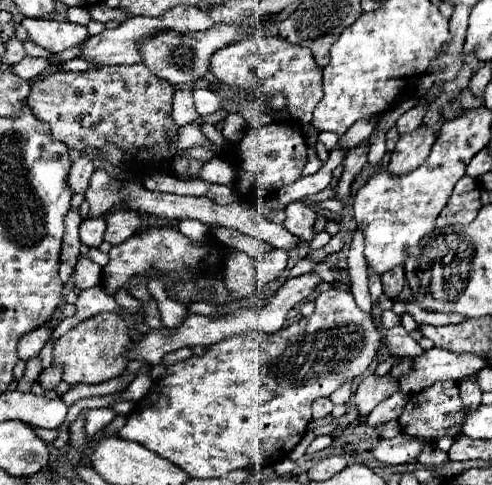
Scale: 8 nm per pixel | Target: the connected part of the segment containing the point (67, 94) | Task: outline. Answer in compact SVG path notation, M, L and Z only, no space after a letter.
M145 64L131 66L101 66L89 72L55 72L35 80L31 84L31 94L27 98L33 114L51 126L51 132L57 140L67 144L71 150L101 148L101 144L117 144L133 156L137 164L143 162L163 162L179 152L169 150L169 138L177 134L177 126L171 120L173 88L165 80L157 80Z

